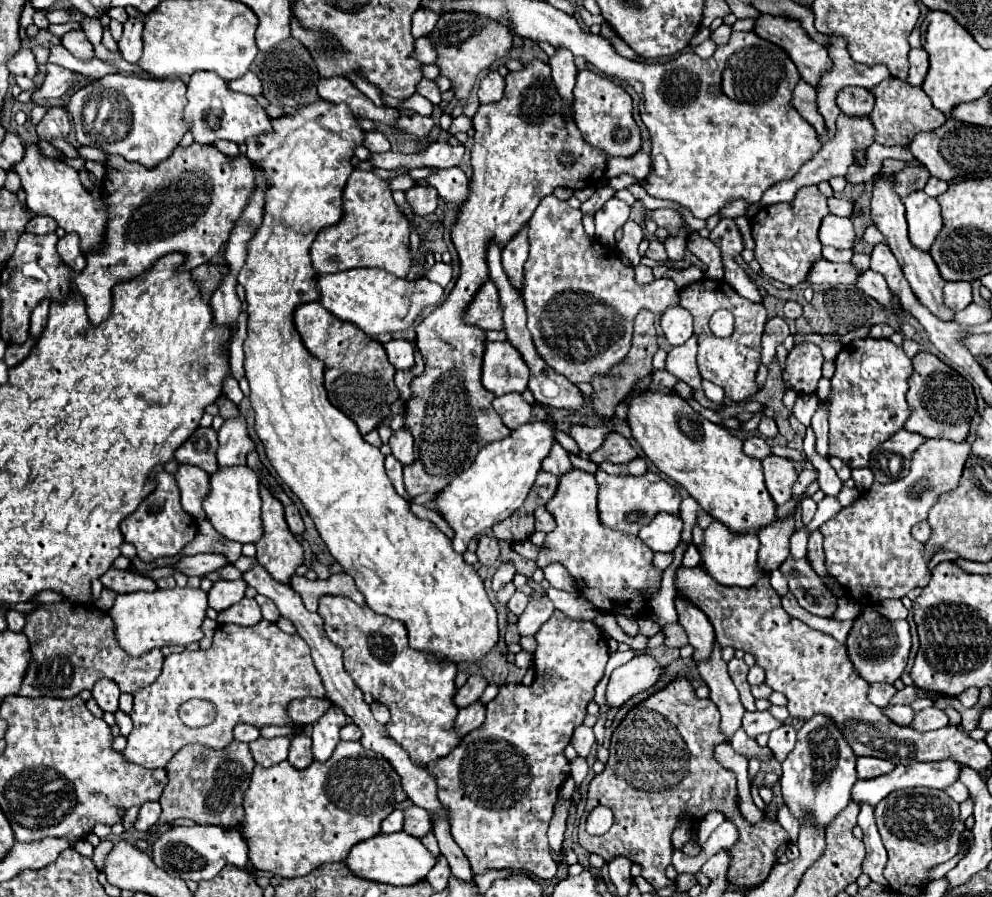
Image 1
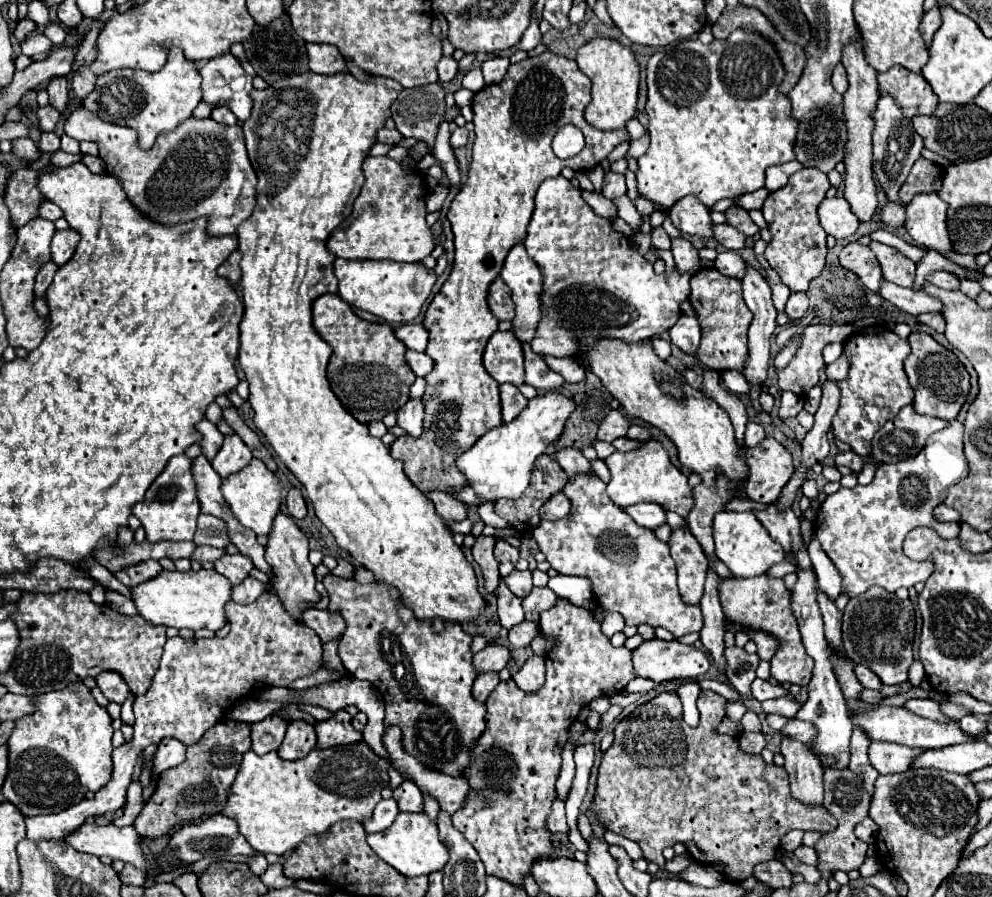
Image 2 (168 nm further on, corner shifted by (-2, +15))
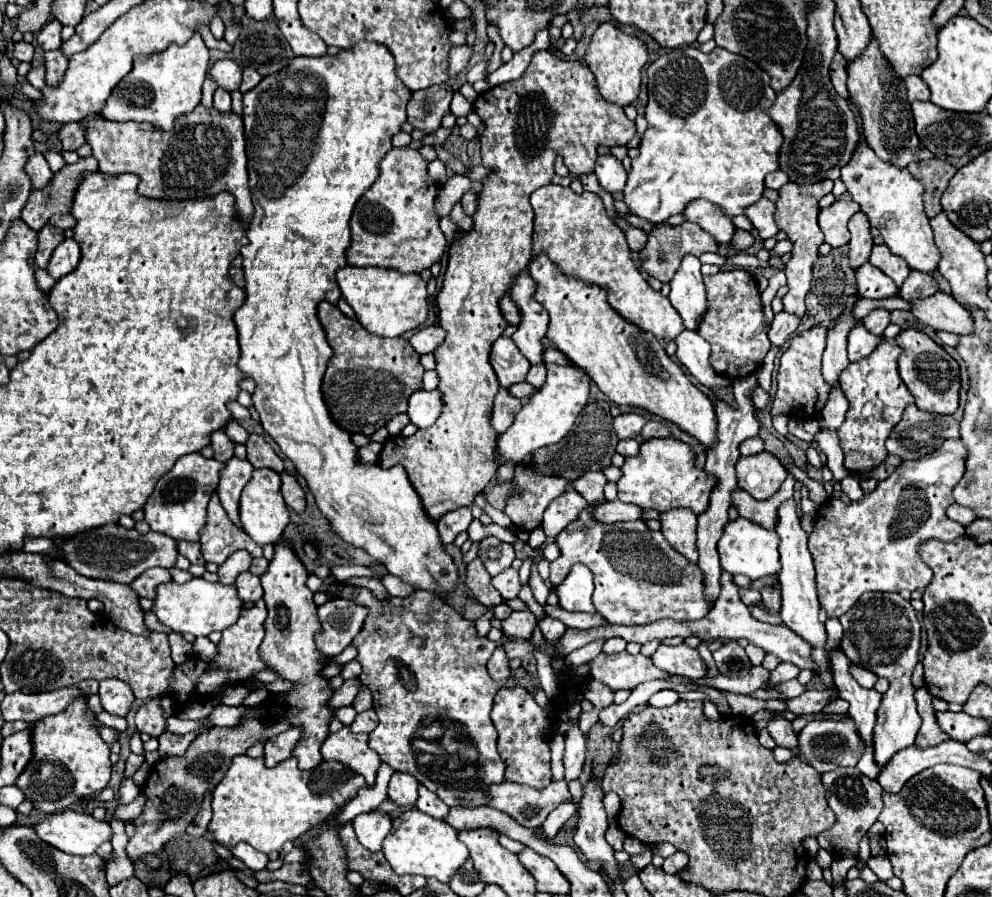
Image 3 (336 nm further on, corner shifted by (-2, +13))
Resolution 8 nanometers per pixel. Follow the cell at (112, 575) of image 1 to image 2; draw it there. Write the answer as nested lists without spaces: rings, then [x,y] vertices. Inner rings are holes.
[[[146,560],[146,562],[138,562],[138,564],[132,564],[128,568],[122,568],[118,572],[114,572],[116,580],[120,580],[124,586],[132,588],[136,584],[142,584],[154,576],[158,576],[162,572],[162,566],[156,562],[156,560]]]

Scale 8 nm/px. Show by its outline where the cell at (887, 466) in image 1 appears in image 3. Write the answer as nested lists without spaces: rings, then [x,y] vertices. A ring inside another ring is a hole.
[[[910,404],[904,410],[902,422],[894,426],[886,440],[886,448],[902,460],[918,460],[938,450],[950,438],[960,438],[960,424],[952,416],[922,412]]]

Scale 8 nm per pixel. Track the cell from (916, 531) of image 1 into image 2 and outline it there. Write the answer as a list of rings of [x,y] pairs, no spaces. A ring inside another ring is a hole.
[[[940,504],[940,506],[934,508],[934,516],[940,522],[958,522],[958,518],[960,518],[960,514],[956,510],[952,510],[952,508],[944,506],[944,504]]]

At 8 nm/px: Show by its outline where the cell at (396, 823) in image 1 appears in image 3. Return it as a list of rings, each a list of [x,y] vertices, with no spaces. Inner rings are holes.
[[[374,810],[374,812],[358,814],[352,820],[352,826],[354,826],[358,842],[364,848],[368,848],[370,852],[378,852],[378,850],[382,850],[382,840],[388,836],[392,822],[390,822],[388,814]]]

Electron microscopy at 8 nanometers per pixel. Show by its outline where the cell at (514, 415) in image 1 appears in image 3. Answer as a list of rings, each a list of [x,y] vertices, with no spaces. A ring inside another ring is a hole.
[[[500,388],[498,396],[496,396],[496,400],[494,400],[494,410],[492,410],[492,418],[490,418],[492,428],[494,428],[498,434],[506,432],[506,430],[512,426],[514,416],[518,414],[520,408],[522,408],[520,400],[514,398],[514,396],[510,396],[508,390]]]

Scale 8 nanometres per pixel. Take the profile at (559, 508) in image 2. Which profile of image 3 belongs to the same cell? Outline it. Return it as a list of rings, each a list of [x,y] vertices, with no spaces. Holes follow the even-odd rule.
[[[568,488],[544,512],[542,530],[546,532],[546,536],[550,536],[550,538],[558,536],[570,522],[574,522],[578,518],[578,514],[584,506],[588,506],[588,502],[574,488]]]

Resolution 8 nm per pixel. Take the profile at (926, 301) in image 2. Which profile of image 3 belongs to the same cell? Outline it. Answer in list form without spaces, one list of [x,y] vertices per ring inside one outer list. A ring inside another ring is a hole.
[[[936,292],[934,296],[912,300],[912,314],[934,330],[946,330],[954,334],[972,334],[974,322],[972,314],[964,310],[950,294]]]

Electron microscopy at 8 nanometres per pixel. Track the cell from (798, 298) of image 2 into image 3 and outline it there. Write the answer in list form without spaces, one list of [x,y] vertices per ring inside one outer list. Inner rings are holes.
[[[786,312],[776,314],[770,328],[768,328],[768,338],[770,338],[772,346],[776,346],[776,348],[786,346],[786,342],[792,338],[792,334],[798,330],[798,326],[800,326],[798,316],[786,314]]]

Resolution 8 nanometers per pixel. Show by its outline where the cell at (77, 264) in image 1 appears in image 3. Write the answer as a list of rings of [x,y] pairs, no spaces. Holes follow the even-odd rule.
[[[66,238],[54,252],[52,252],[52,258],[50,258],[50,264],[48,264],[48,274],[54,278],[54,280],[60,280],[62,276],[66,276],[68,272],[72,272],[80,262],[80,246],[76,240],[70,240]]]

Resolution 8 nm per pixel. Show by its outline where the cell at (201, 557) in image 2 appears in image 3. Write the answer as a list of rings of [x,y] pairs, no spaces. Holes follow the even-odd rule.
[[[176,542],[178,544],[178,552],[182,556],[186,556],[192,564],[204,564],[204,558],[200,554],[200,544],[198,542]]]

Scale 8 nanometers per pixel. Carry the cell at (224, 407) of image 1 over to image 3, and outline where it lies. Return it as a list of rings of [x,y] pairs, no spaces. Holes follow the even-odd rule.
[[[250,434],[248,442],[246,442],[246,450],[248,450],[248,462],[254,468],[270,468],[274,472],[282,472],[284,464],[278,458],[278,454],[272,450],[272,446],[258,434]]]

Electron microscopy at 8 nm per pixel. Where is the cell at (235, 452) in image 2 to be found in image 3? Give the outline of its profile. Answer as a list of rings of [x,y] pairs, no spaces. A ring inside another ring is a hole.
[[[232,458],[226,462],[226,468],[220,474],[220,486],[218,486],[218,498],[230,520],[240,526],[240,494],[242,488],[250,482],[252,478],[252,464],[248,460]]]

